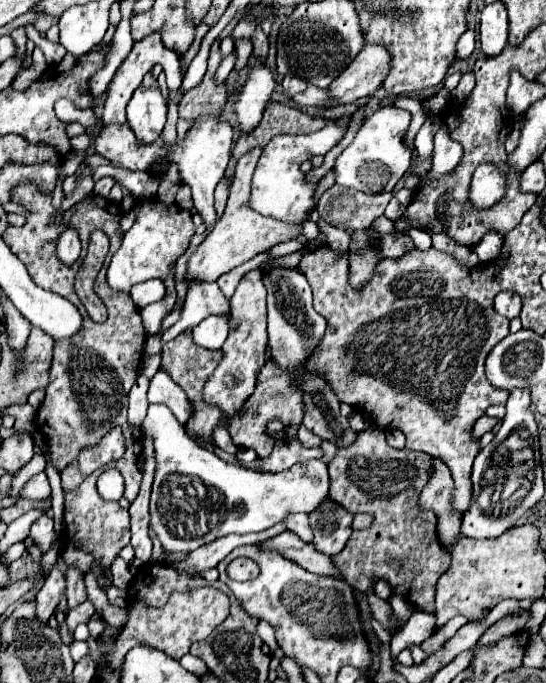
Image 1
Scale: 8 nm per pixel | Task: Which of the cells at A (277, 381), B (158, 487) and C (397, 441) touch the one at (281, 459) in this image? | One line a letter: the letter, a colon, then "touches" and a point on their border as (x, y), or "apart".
A: touches (271, 450)
B: touches (289, 467)
C: apart

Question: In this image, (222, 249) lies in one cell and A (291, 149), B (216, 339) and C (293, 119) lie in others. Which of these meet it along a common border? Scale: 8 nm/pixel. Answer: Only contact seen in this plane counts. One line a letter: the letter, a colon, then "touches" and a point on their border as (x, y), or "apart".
A: touches (259, 212)
B: apart
C: touches (247, 151)

